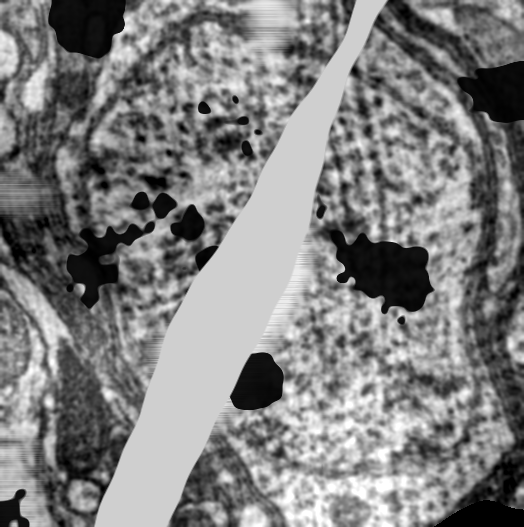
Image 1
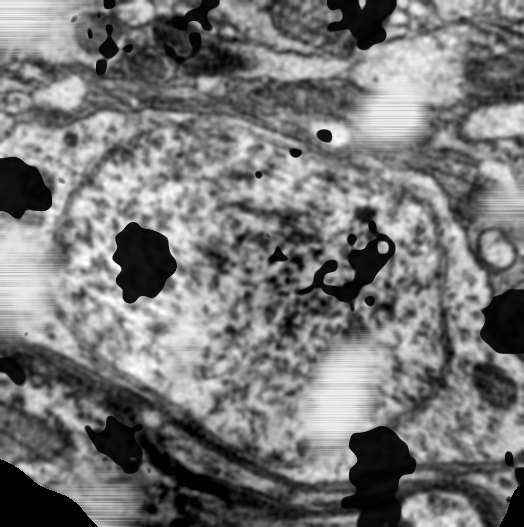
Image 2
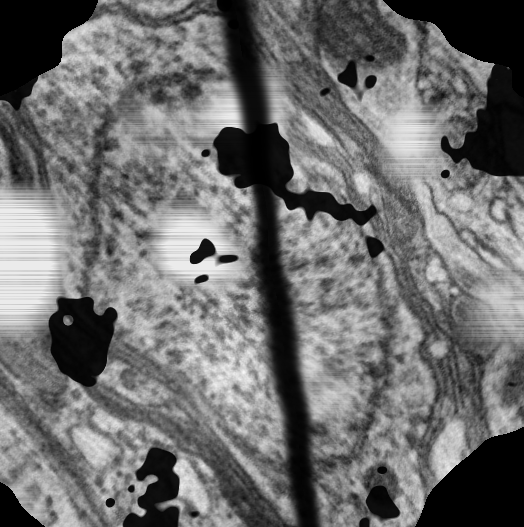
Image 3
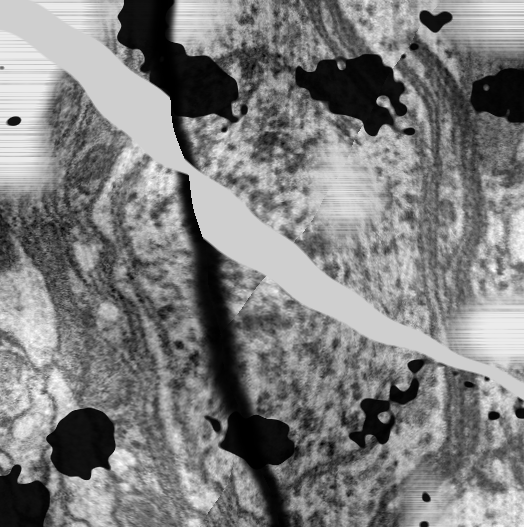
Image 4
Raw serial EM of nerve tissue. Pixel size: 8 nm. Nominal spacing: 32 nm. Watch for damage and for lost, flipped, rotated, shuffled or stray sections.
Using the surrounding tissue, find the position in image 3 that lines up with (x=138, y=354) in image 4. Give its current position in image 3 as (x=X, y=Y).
(x=378, y=223)

